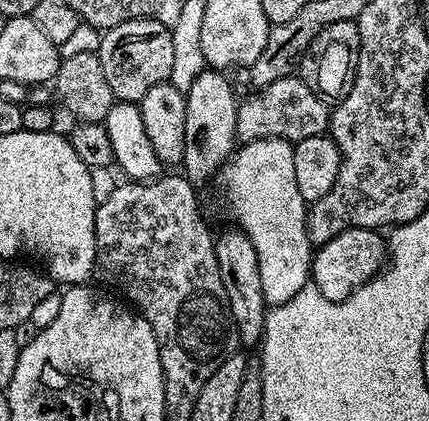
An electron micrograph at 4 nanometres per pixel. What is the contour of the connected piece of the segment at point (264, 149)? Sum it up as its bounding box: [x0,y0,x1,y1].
[217,138,313,307]

